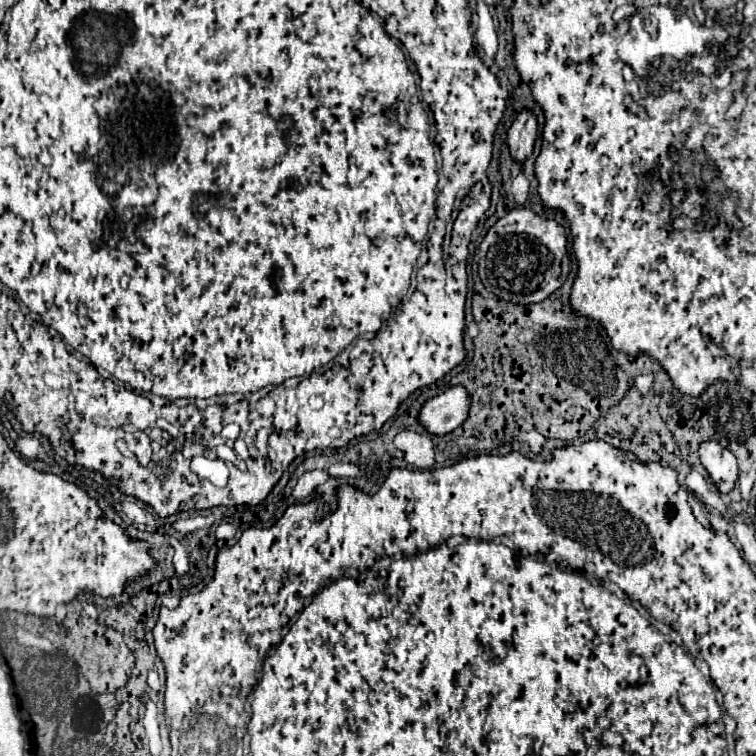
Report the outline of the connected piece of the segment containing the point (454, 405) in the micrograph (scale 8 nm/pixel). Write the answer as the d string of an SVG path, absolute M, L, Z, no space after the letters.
M452 386L430 398L420 410L420 422L430 434L442 436L456 430L470 410L470 394L464 386Z

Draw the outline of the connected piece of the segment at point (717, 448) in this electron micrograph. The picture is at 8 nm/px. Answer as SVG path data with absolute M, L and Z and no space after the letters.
M706 440L700 444L700 462L720 492L730 492L734 488L738 464L736 456L728 448L720 446L716 440Z

